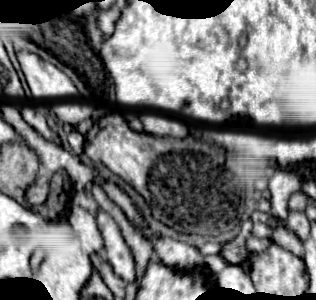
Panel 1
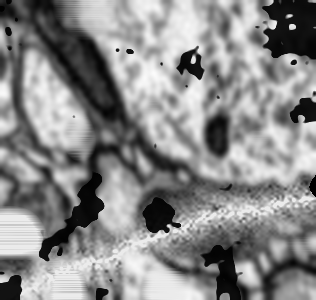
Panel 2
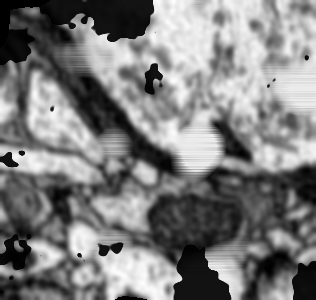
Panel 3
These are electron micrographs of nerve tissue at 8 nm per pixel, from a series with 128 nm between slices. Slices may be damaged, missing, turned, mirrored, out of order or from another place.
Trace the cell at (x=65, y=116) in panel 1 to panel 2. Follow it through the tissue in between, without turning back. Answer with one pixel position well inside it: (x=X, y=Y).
(x=59, y=123)

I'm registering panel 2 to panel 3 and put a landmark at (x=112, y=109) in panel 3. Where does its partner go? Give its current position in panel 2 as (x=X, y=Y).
(x=109, y=98)

